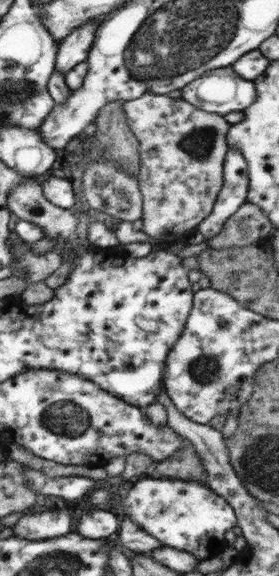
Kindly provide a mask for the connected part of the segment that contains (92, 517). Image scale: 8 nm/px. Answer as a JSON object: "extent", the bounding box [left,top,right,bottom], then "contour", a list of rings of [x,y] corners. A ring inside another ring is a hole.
{"extent":[76,508,118,539],"contour":[[[85,508],[82,510],[76,530],[88,539],[107,539],[118,532],[118,522],[112,509]]]}

